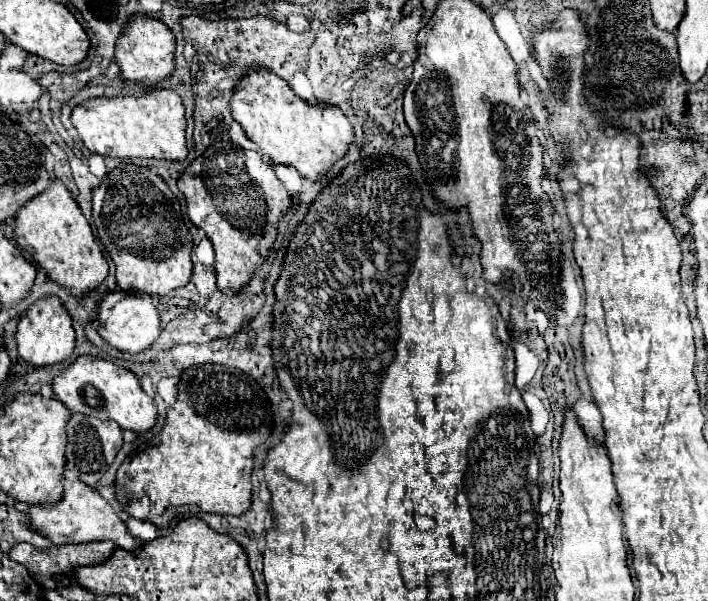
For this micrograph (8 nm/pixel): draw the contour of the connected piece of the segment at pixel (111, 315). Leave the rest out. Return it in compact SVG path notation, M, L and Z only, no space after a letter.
M121 289L105 293L105 297L97 305L97 333L115 349L123 351L143 351L147 349L159 335L159 315L149 295L131 295Z

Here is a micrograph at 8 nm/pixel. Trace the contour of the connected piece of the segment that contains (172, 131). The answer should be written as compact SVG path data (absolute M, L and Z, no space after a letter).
M151 89L143 95L91 97L73 107L71 123L91 153L111 155L119 159L153 157L153 159L185 159L185 109L181 97L173 89Z

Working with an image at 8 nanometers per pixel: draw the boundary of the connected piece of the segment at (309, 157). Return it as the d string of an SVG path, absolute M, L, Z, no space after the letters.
M265 67L259 71L251 69L239 79L231 99L231 115L273 163L293 165L307 179L327 175L329 167L345 155L353 141L353 127L339 107L303 101L291 91L285 79Z

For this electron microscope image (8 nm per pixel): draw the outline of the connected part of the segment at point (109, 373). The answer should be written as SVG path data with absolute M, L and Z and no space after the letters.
M81 355L77 357L65 371L61 371L55 379L53 379L53 393L55 397L65 403L67 409L77 411L77 413L85 413L85 415L95 415L97 419L111 419L115 423L119 423L121 429L131 429L135 433L143 433L147 429L153 427L155 419L157 419L157 407L153 403L153 399L149 395L143 393L137 377L99 357L93 355Z

